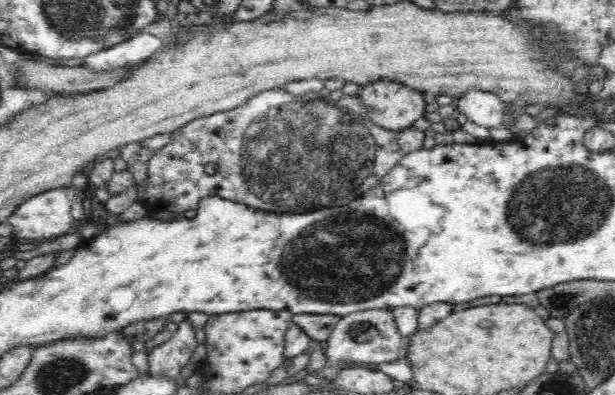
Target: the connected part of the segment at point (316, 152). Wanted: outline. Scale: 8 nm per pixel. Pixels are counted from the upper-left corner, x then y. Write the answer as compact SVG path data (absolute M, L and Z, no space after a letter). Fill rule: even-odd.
M286 89L265 90L265 92L243 103L242 106L238 106L233 110L219 111L211 116L196 118L194 121L186 124L186 126L182 126L182 128L171 133L172 141L154 151L154 154L151 155L151 158L147 162L148 178L146 178L146 186L140 192L137 192L137 201L146 207L150 214L166 210L166 212L174 212L177 216L181 216L187 210L197 210L201 198L207 196L219 196L232 202L254 206L254 210L274 210L276 214L282 214L282 212L284 214L296 214L300 204L302 204L302 212L306 212L306 210L318 210L320 206L324 206L324 208L344 206L344 204L360 198L362 194L370 191L374 186L378 186L388 175L388 172L398 164L397 162L400 158L422 149L424 137L424 131L420 131L414 126L399 131L391 131L372 123L366 113L366 108L362 105L358 96L344 95L338 102L333 102L326 91L310 92L308 94L302 94L302 96L295 96L287 92ZM208 164L216 164L218 171L213 176L205 172L205 167Z

